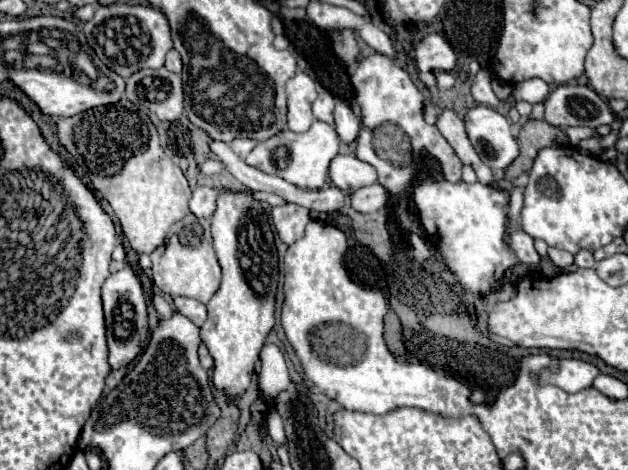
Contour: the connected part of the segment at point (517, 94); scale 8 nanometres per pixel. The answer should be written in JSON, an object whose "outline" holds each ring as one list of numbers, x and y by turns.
{"outline":[[528,79,524,83,516,83,512,87,514,101,528,101,528,103,542,103,550,93,550,87,542,79]]}

